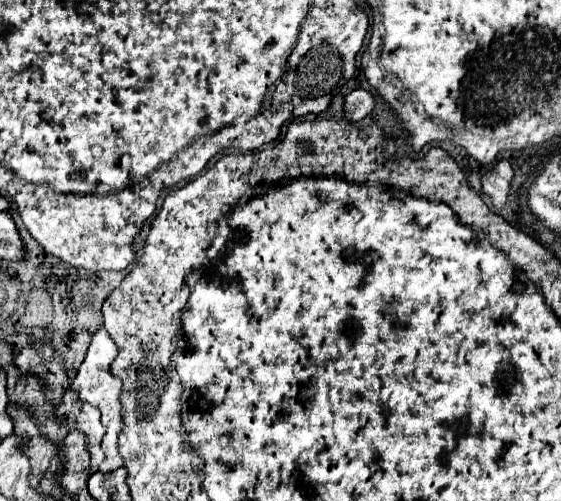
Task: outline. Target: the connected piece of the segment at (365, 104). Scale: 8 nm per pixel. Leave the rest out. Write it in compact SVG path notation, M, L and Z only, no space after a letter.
M358 88L358 90L352 90L346 98L344 98L344 118L346 120L352 120L352 122L358 122L362 120L364 116L368 116L376 106L376 100L374 100L374 94L364 90L364 88Z

